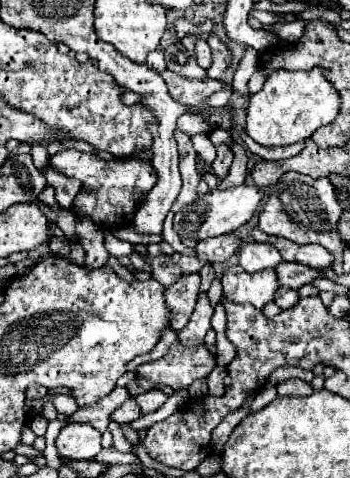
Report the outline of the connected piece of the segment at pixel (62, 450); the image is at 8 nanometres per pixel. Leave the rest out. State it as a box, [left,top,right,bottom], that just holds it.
[56,423,100,459]

